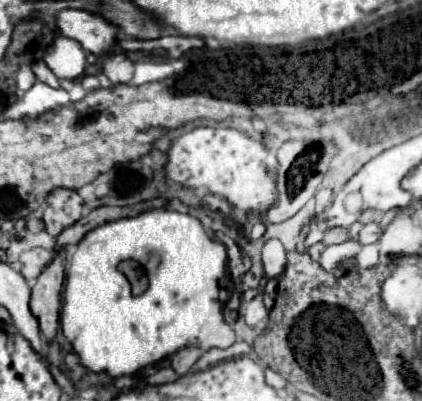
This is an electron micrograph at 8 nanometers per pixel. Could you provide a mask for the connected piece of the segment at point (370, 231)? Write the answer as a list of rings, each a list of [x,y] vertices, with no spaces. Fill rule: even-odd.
[[[367,224],[367,226],[363,226],[359,230],[359,234],[355,236],[355,240],[359,244],[373,244],[373,242],[379,240],[379,236],[381,236],[381,228],[377,224]]]

